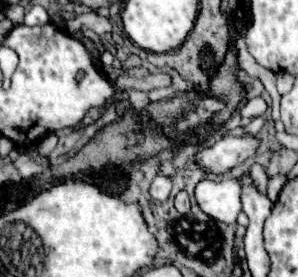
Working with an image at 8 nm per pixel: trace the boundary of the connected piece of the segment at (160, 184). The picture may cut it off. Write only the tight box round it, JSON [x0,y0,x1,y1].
[150,175,172,199]

